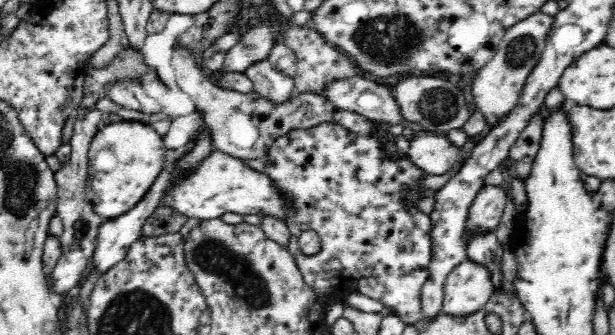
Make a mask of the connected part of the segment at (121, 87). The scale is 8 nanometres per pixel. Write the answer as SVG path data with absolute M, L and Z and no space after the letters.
M128 79L115 83L109 89L109 98L125 109L139 111L143 115L157 115L163 111L163 107L153 97L145 95L140 85L131 83Z

